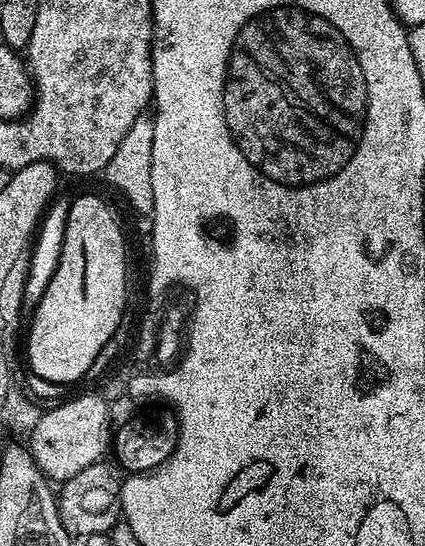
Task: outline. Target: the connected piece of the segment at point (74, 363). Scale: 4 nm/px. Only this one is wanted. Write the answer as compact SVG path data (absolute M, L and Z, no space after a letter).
M80 195L71 198L68 206L68 218L66 219L66 231L64 232L64 242L62 243L62 251L60 252L60 262L58 267L54 271L54 275L50 279L50 283L46 287L46 291L42 295L42 299L38 303L36 308L36 314L30 319L30 325L32 330L28 333L28 365L33 374L41 376L42 379L56 381L58 384L67 386L70 381L76 381L80 376L87 374L91 367L91 364L98 359L99 352L106 347L106 341L100 341L100 333L108 333L108 325L116 325L116 307L114 307L114 299L116 299L116 293L124 291L124 269L122 267L116 267L116 225L110 223L107 211L99 205L99 203L93 203L90 199L84 199Z

